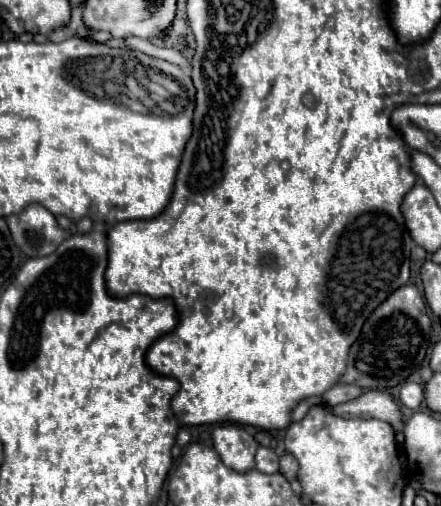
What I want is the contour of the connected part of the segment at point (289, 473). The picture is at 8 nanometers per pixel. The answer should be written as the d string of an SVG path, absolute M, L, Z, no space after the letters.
M284 454L280 458L280 472L288 478L288 480L294 480L296 474L298 474L298 460L292 456L292 454Z

